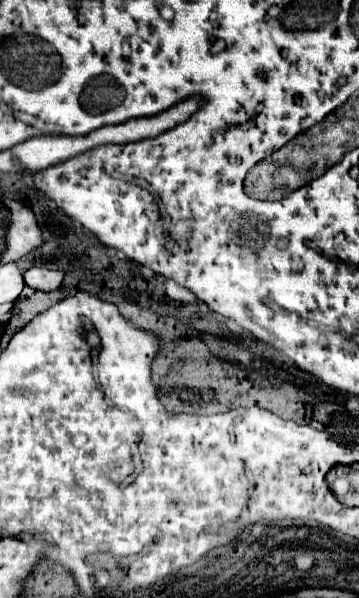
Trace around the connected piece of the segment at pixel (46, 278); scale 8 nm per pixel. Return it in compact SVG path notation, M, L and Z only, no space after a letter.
M31 267L25 271L25 283L31 289L37 291L55 291L61 287L65 273L59 269L47 269L47 267Z

